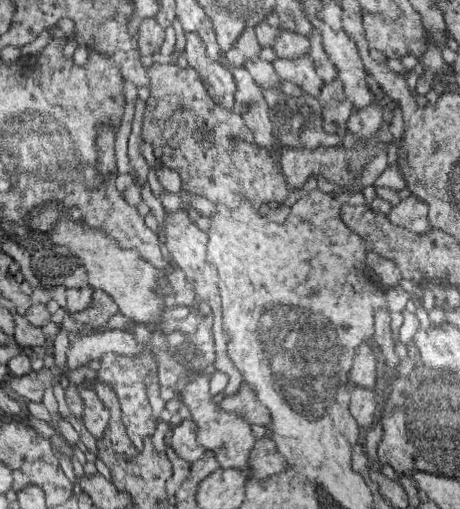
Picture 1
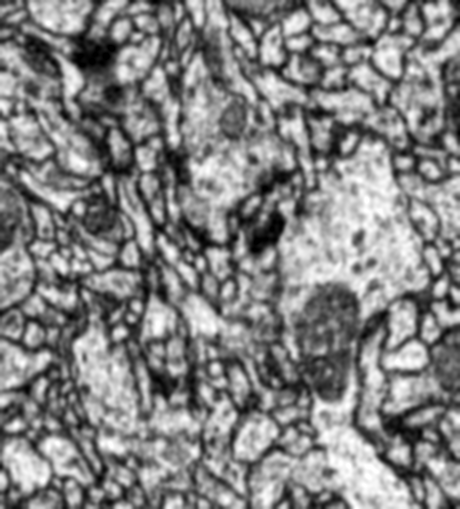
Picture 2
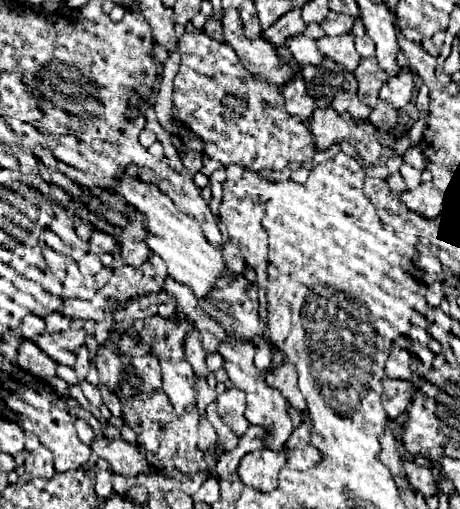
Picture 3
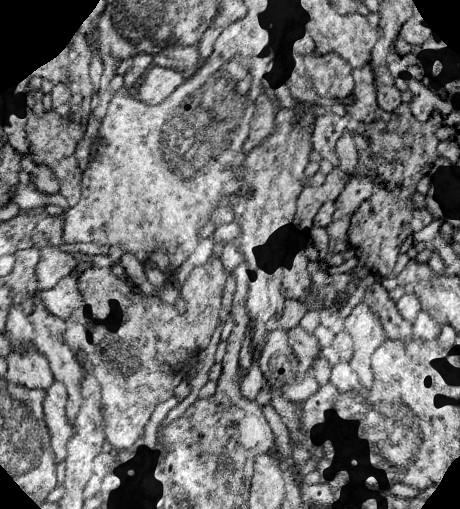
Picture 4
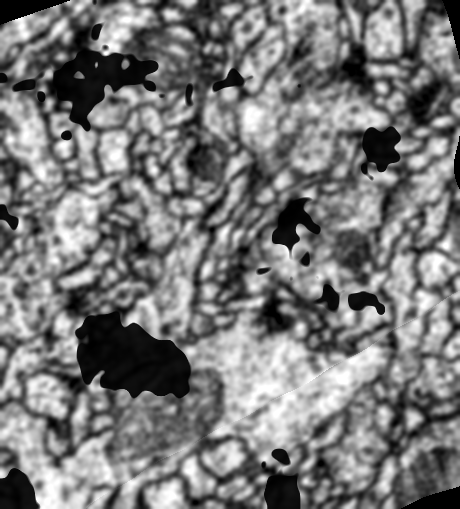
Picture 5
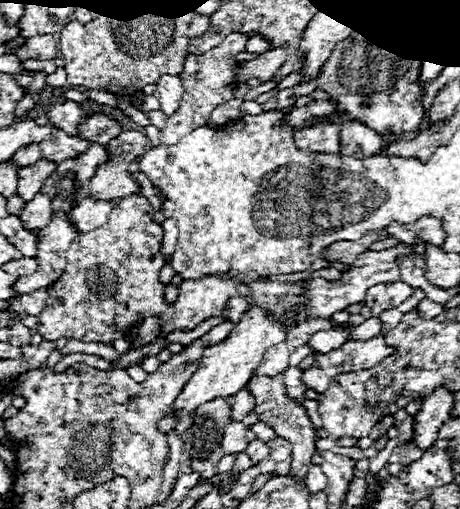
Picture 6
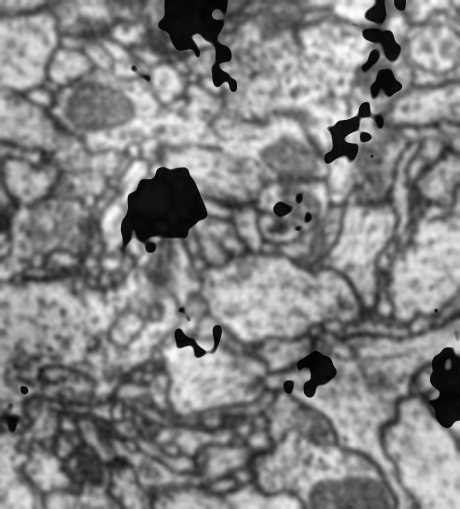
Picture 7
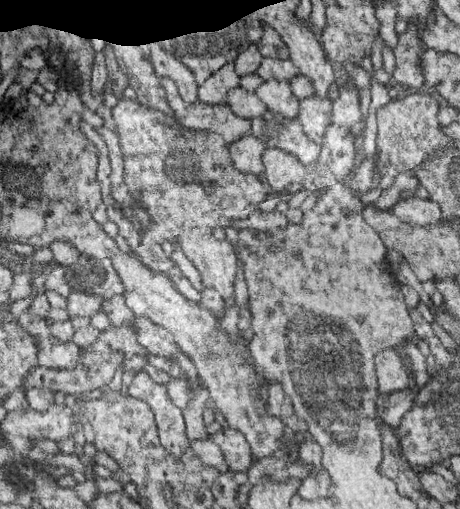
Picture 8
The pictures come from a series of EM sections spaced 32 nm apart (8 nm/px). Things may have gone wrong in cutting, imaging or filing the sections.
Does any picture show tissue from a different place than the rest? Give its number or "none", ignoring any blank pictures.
7

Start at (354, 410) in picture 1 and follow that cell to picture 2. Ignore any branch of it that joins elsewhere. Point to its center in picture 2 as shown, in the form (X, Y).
(411, 357)

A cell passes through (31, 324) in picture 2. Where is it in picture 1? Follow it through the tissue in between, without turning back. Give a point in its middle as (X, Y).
(19, 366)

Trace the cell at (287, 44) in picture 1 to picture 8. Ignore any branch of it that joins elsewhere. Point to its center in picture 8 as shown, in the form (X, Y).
(282, 71)

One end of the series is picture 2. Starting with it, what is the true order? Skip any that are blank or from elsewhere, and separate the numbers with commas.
2, 5, 4, 8, 6, 3, 1

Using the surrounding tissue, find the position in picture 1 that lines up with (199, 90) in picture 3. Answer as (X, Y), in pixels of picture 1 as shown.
(168, 122)

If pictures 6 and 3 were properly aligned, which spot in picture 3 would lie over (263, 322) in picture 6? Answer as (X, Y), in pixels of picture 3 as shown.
(219, 283)

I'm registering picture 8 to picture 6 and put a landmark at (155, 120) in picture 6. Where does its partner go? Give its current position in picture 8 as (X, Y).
(387, 197)

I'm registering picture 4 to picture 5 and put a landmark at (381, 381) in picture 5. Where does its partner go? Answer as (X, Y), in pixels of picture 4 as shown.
(65, 211)

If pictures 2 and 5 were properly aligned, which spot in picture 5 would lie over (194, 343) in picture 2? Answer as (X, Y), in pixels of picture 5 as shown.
(150, 303)

